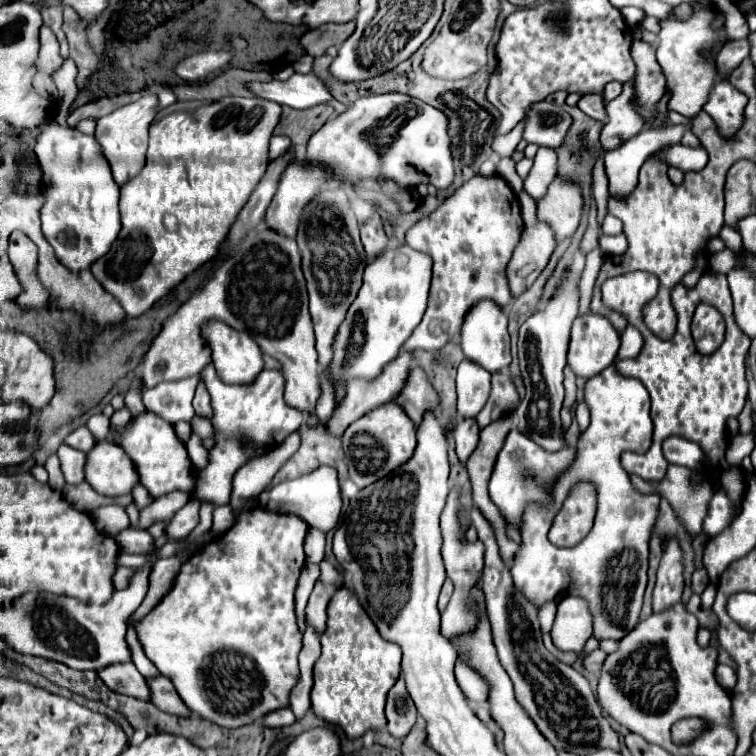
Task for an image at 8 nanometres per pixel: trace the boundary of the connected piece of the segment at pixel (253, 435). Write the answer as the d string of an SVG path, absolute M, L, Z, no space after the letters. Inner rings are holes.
M208 364L204 368L204 382L206 386L212 386L212 426L216 430L216 444L212 452L208 452L206 468L200 470L196 478L194 498L210 500L216 506L222 506L230 502L230 480L234 472L258 452L268 450L268 446L278 446L286 436L296 432L304 422L304 414L298 408L292 408L284 402L282 372L278 370L264 370L256 378L256 382L248 386L230 386L224 384L218 378L214 366Z

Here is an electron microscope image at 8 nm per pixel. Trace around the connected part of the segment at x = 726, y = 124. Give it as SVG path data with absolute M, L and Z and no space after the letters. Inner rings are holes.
M716 80L702 110L716 118L718 130L724 136L734 136L734 132L742 126L742 112L746 104L748 96L744 92L734 88L728 80Z

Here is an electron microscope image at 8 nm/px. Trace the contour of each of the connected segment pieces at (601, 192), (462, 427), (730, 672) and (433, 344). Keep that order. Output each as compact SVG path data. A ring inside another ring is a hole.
M602 158L594 166L594 186L592 186L592 190L594 190L596 204L598 204L598 223L601 229L602 220L606 216L606 198L608 198L608 176L606 176Z
M462 418L454 430L454 440L456 440L456 454L462 462L468 460L472 450L478 444L478 432L480 426L474 418Z
M718 664L715 670L715 677L718 683L726 690L731 691L737 682L735 670L724 664Z
M476 174L430 214L424 214L408 232L406 244L432 258L432 286L428 308L422 322L414 328L404 350L440 350L462 326L464 314L484 298L496 300L500 306L512 302L506 282L506 264L520 240L524 222L520 218L520 202L502 176Z

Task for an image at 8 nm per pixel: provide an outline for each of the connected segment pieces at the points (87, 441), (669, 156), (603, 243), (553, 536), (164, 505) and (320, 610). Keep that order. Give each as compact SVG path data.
M80 426L78 430L74 430L64 442L70 444L72 448L78 448L84 452L90 452L90 448L94 448L98 444L98 440L92 436L92 432L86 426Z
M674 146L668 148L664 152L660 152L660 156L668 162L668 166L676 166L684 172L688 170L702 170L708 162L708 154L704 148L688 148L688 146Z
M618 234L618 236L600 236L600 240L598 240L598 244L600 244L600 250L604 252L604 254L622 254L622 252L626 252L626 236L624 234Z
M576 482L570 494L564 500L562 510L556 514L554 524L550 528L550 542L556 546L574 546L578 544L592 528L592 520L596 514L596 488L590 482Z
M168 492L160 498L156 498L154 504L140 510L140 524L138 528L148 528L152 522L164 520L168 522L176 510L180 510L186 504L186 492Z
M316 584L308 606L306 606L306 624L316 630L316 634L322 634L326 628L326 606L330 602L330 592L322 588L322 584Z

